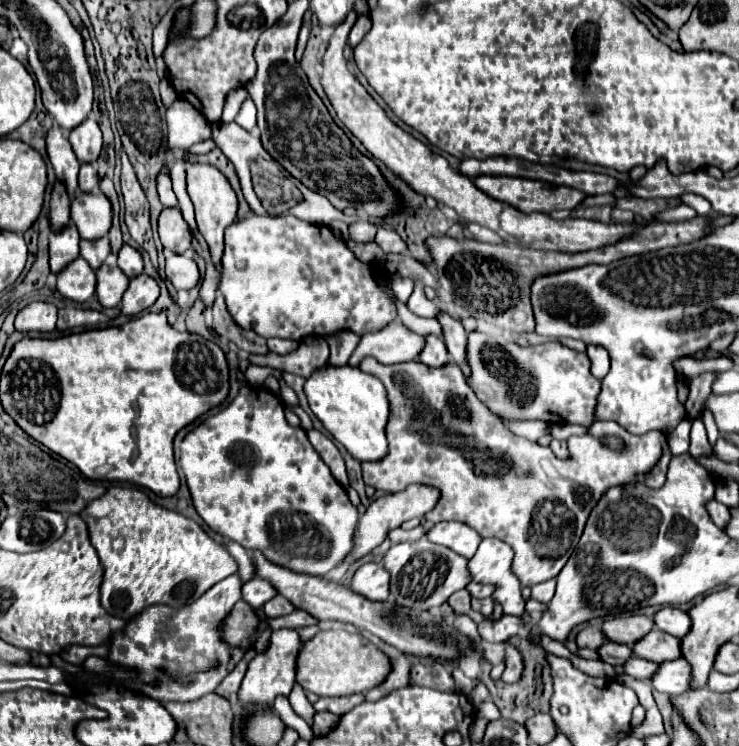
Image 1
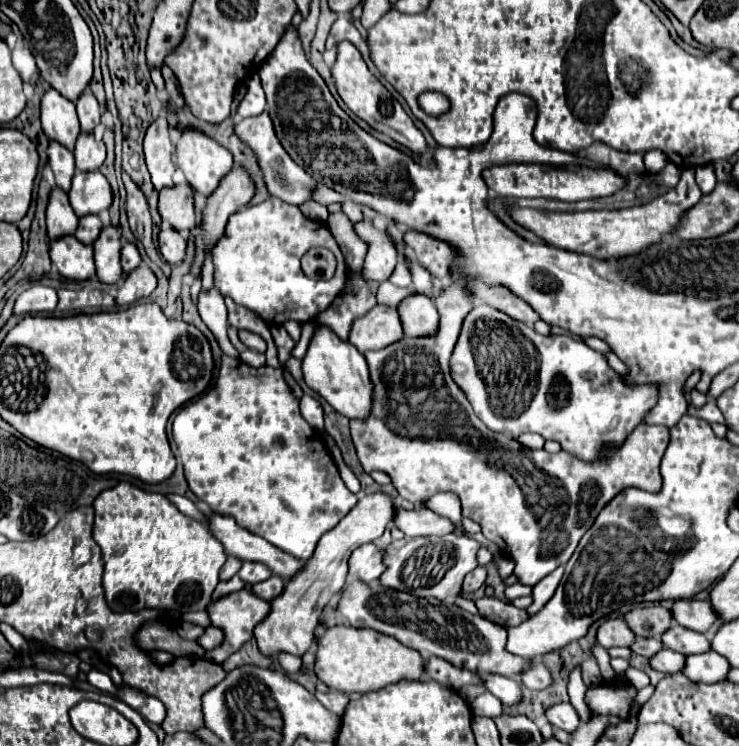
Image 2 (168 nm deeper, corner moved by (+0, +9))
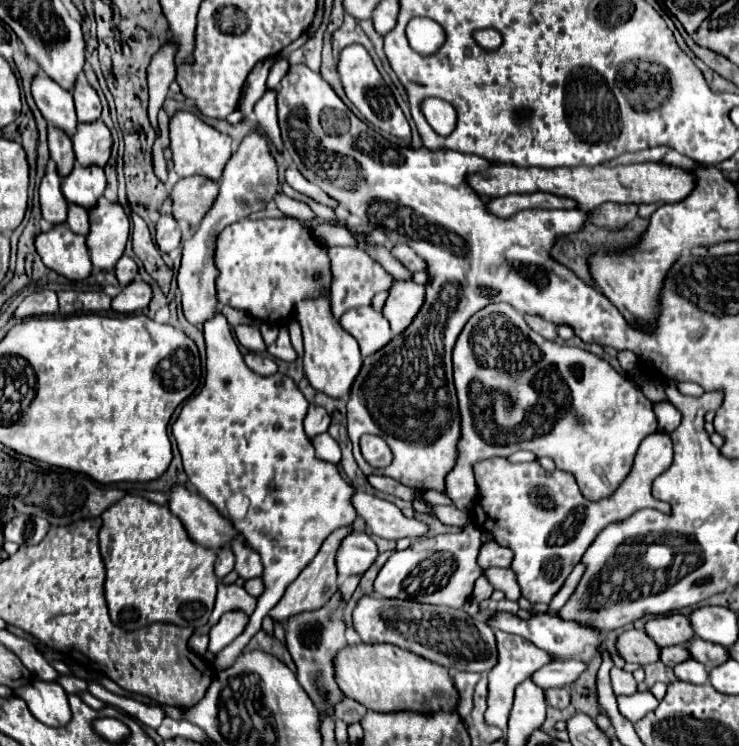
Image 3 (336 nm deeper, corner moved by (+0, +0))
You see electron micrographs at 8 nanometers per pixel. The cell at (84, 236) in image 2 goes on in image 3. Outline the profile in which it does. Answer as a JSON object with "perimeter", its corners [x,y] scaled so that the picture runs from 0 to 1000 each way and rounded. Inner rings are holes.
{"perimeter":[[[93,273],[93,284],[91,284],[91,303],[101,311],[101,314],[118,314],[120,311],[120,295],[118,295],[118,282],[110,279],[107,273]]]}

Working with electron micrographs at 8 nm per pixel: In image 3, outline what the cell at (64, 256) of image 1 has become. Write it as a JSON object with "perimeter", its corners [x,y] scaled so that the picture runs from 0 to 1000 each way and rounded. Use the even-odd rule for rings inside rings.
{"perimeter":[[[66,214],[61,236],[58,236],[55,249],[53,249],[55,284],[58,284],[58,292],[66,300],[77,300],[77,298],[88,298],[91,295],[91,268],[83,263],[80,241],[83,241],[83,236],[77,233],[74,217]]]}

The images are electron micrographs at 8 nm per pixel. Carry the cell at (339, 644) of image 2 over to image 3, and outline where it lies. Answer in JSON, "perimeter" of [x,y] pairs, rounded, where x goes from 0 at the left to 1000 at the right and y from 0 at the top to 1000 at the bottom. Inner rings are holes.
{"perimeter":[[[486,863],[456,877],[453,912],[470,936],[507,954],[618,954],[621,928],[602,893],[529,863]]]}

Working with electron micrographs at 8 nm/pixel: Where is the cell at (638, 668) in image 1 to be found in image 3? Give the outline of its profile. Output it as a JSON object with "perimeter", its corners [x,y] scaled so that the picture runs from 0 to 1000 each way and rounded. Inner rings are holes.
{"perimeter":[[[930,885],[930,887],[922,887],[922,890],[913,893],[913,903],[924,914],[954,917],[957,906],[959,906],[959,898],[949,887],[943,887],[943,885]]]}

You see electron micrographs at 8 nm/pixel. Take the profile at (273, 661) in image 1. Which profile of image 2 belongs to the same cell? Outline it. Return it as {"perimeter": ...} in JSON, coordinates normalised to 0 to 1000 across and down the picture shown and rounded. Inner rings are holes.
{"perimeter":[[[513,658],[491,664],[483,672],[483,677],[472,685],[472,690],[464,693],[451,712],[442,712],[434,720],[424,747],[413,755],[413,763],[386,782],[386,792],[367,806],[367,822],[361,824],[361,830],[345,840],[345,857],[353,878],[369,881],[378,875],[394,875],[399,881],[410,881],[424,867],[432,824],[449,800],[467,784],[472,744],[483,733],[513,723],[518,712],[532,701],[532,685],[535,685],[535,669],[526,661]]]}

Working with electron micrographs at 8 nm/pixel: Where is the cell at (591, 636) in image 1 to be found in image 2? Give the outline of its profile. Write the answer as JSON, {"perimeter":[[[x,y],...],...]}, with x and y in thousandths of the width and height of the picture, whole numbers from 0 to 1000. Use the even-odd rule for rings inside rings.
{"perimeter":[[[840,827],[821,830],[808,843],[808,862],[819,870],[824,867],[851,867],[857,862],[859,851],[848,840],[848,835]]]}

